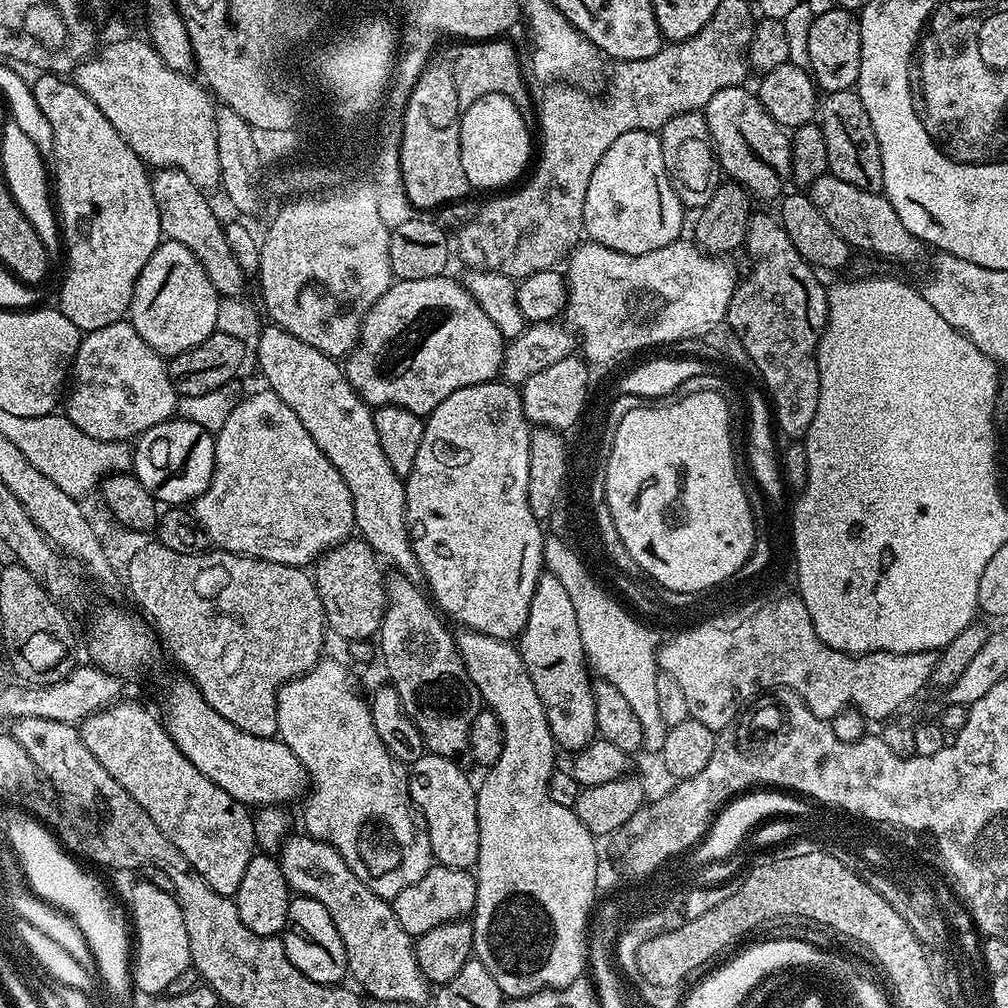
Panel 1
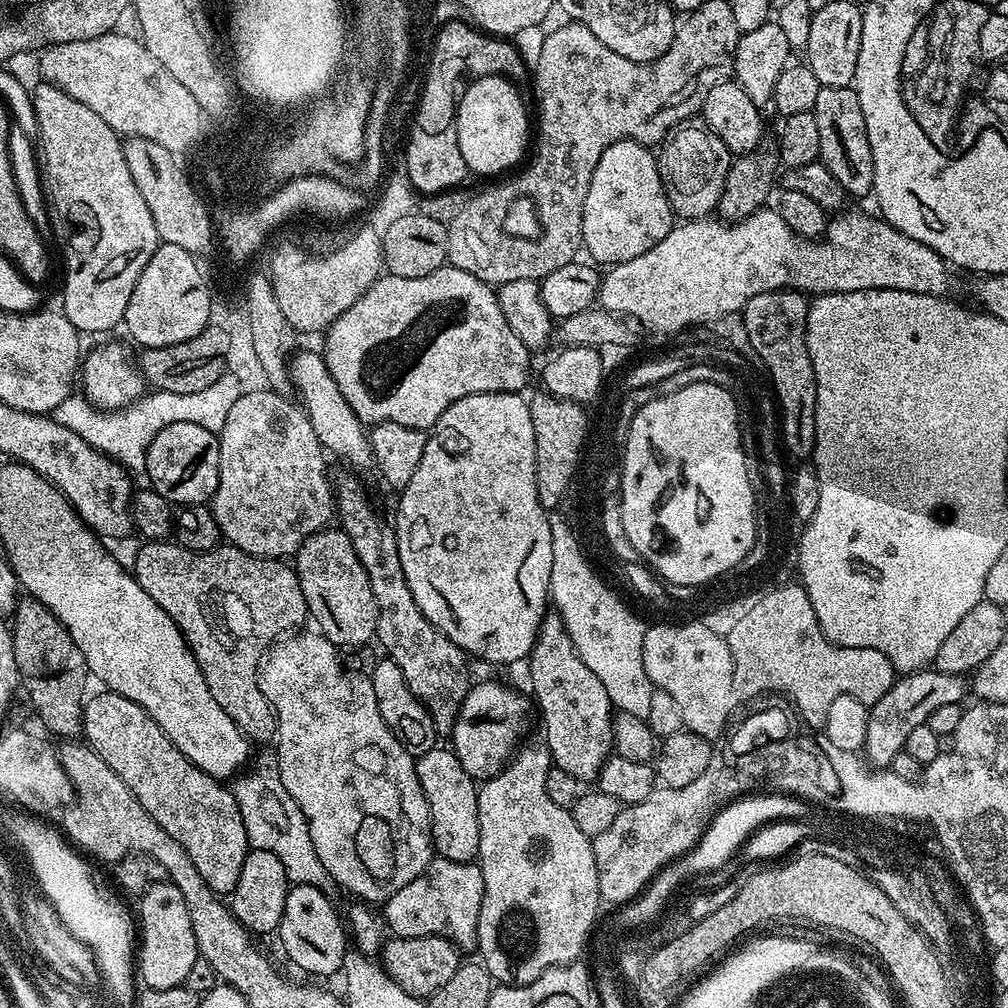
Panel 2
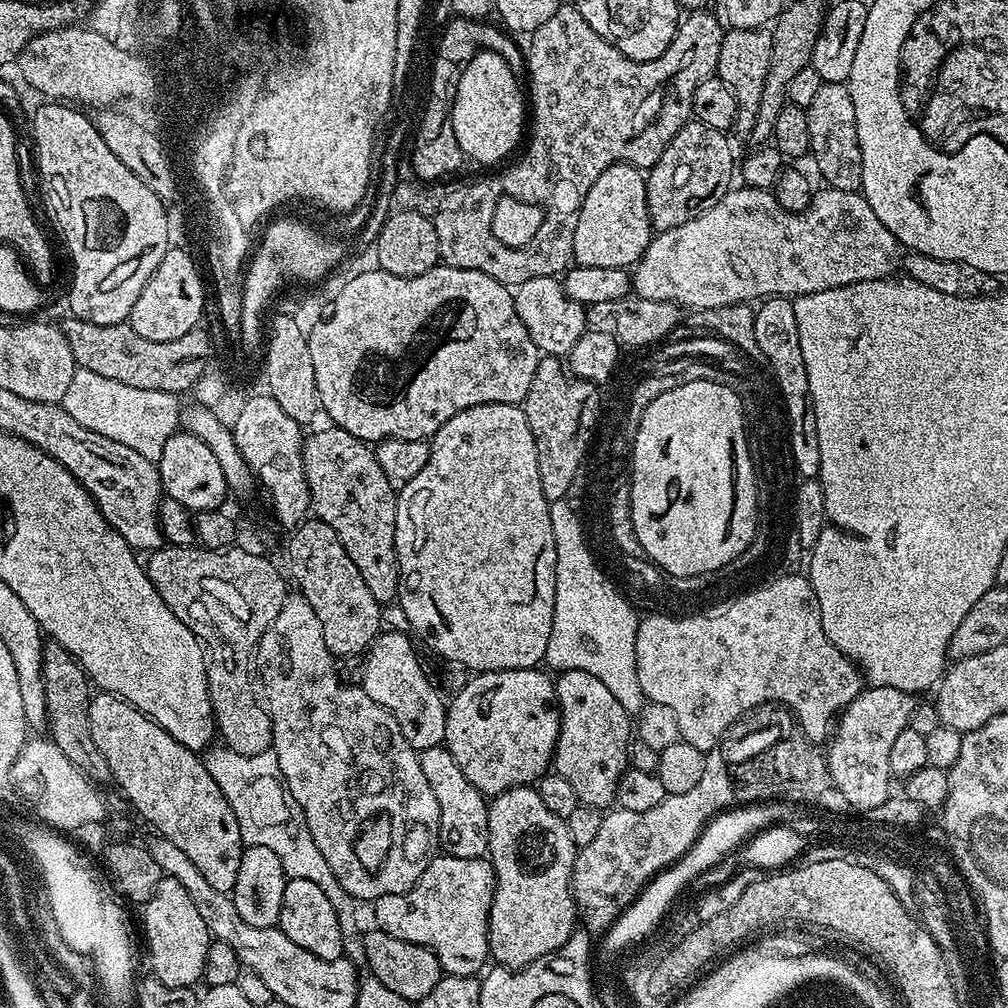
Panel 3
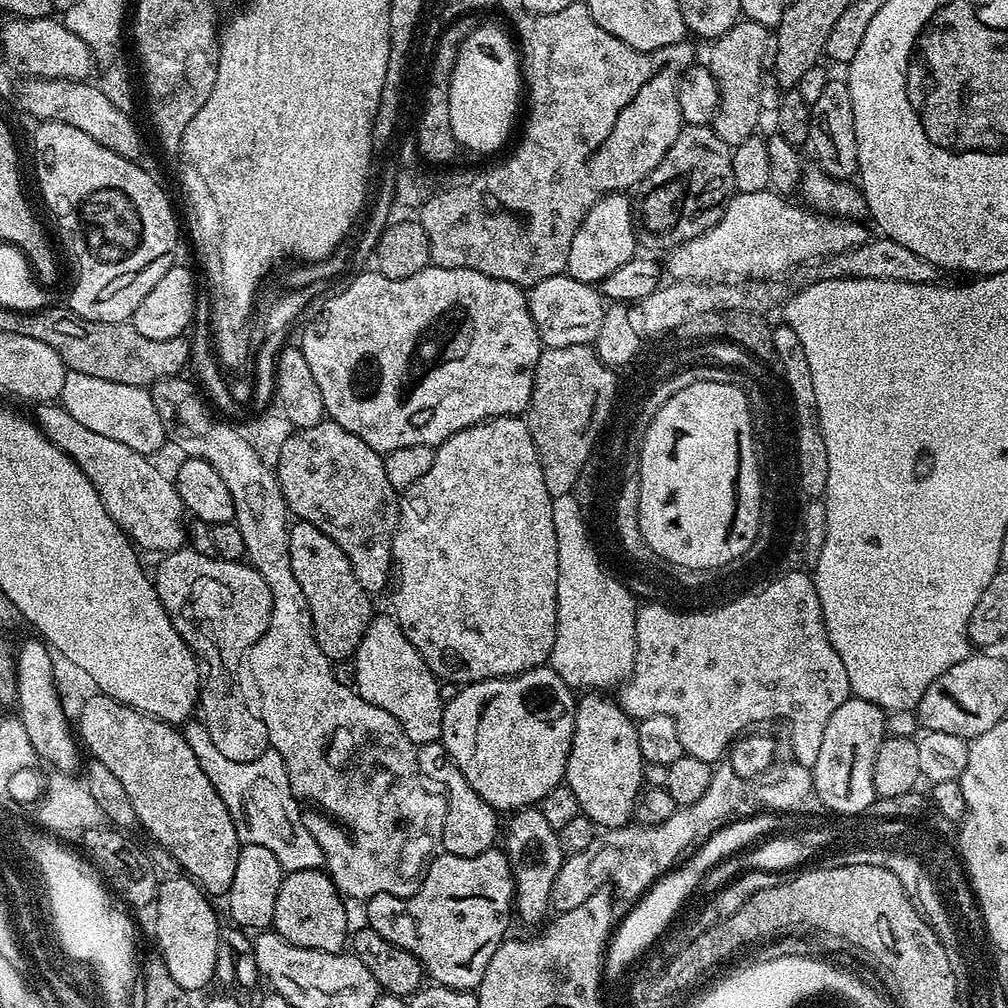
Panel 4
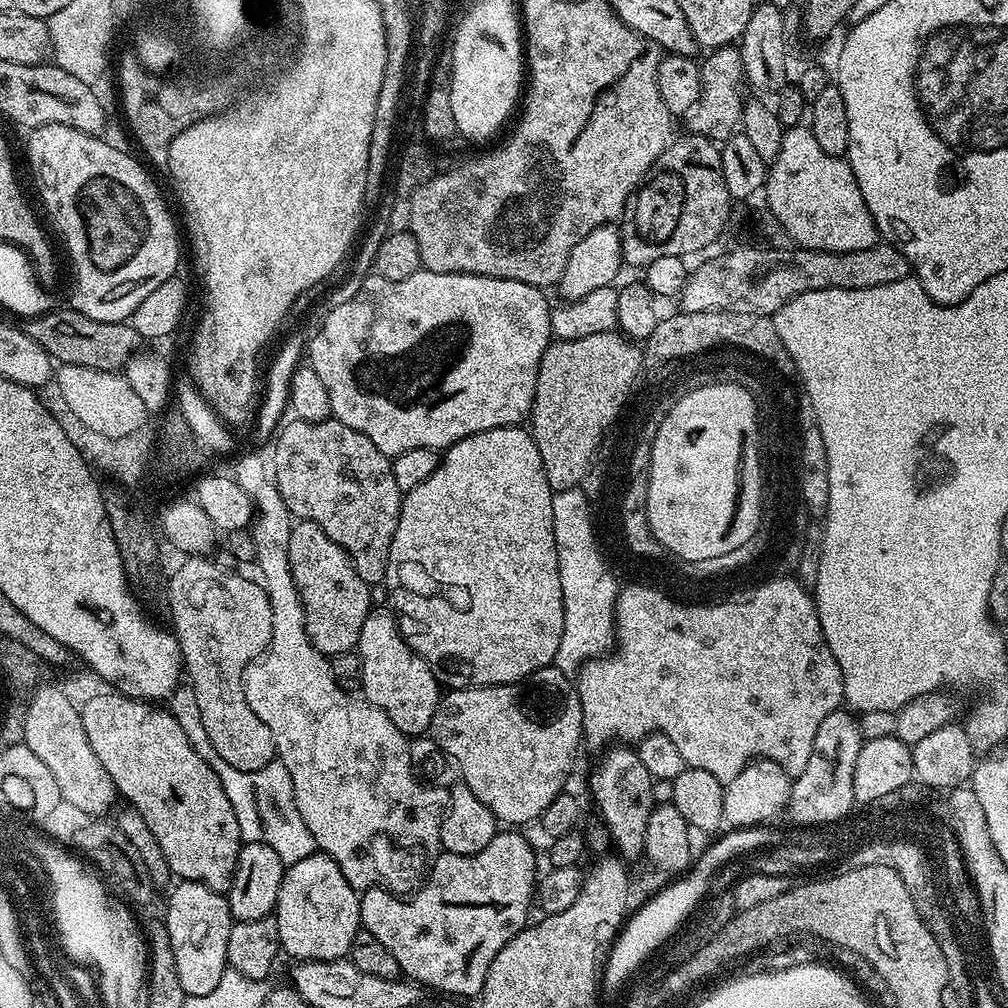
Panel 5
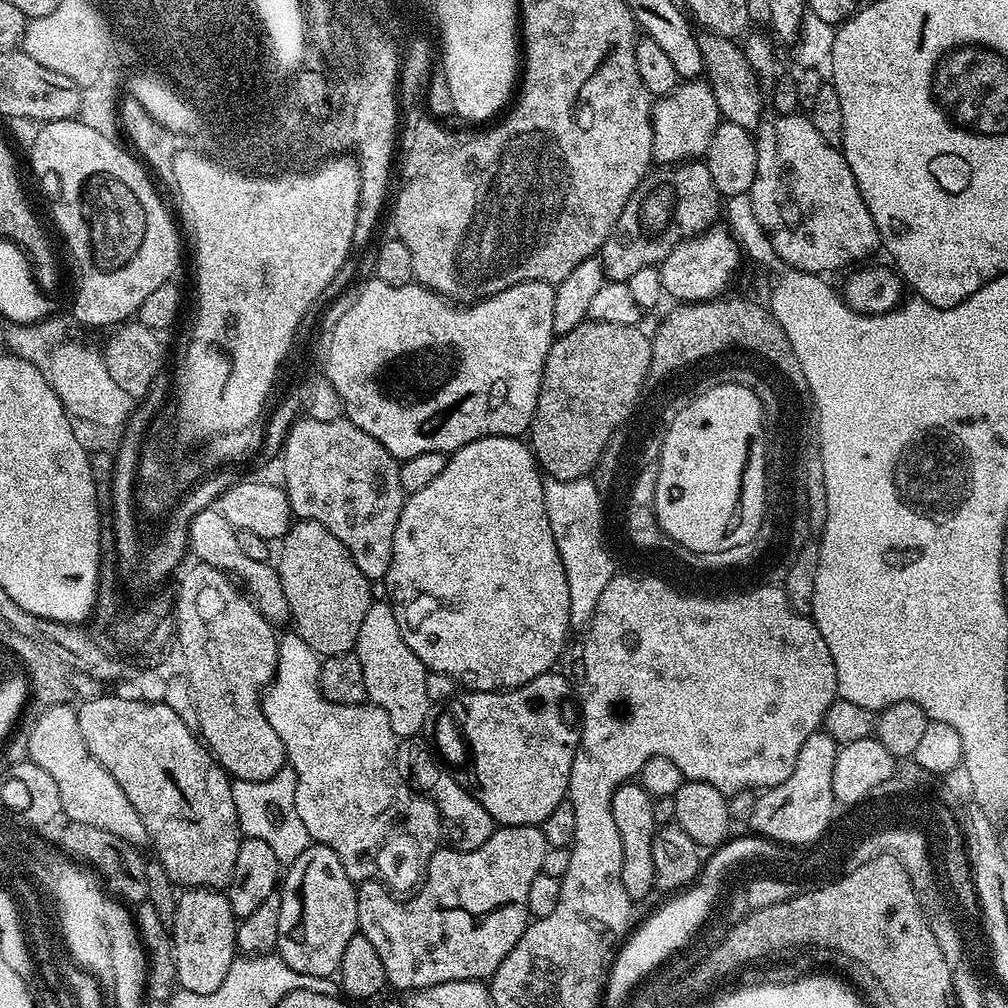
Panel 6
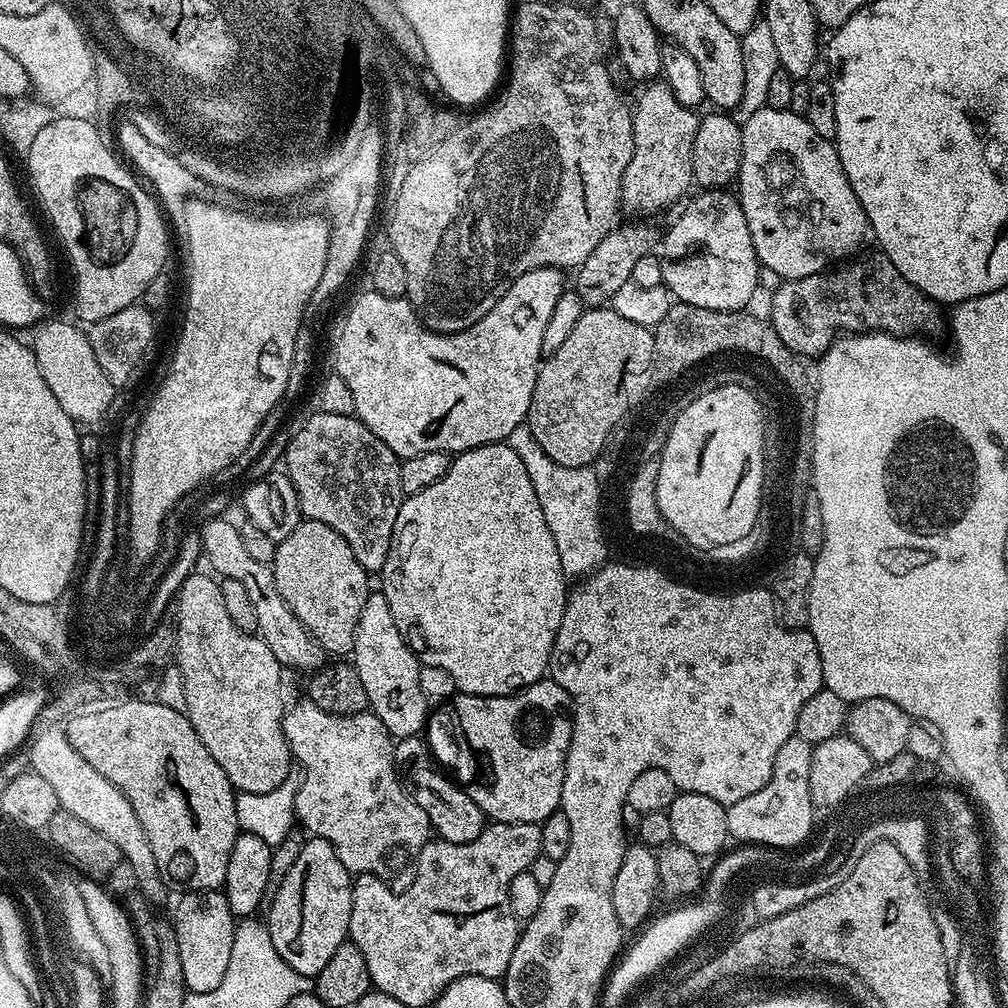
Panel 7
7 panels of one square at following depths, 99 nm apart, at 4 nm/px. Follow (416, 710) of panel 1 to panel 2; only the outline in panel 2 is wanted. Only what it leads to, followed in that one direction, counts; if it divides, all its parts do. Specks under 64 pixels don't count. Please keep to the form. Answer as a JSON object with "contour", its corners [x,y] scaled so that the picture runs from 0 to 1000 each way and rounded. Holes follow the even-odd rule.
{"contour":[[[341,476],[332,481],[331,491],[336,523],[349,536],[351,550],[355,550],[355,558],[359,558],[367,573],[367,585],[371,585],[371,597],[377,607],[372,634],[377,635],[378,644],[381,642],[385,646],[382,647],[384,654],[399,665],[399,673],[403,673],[407,688],[411,688],[423,702],[433,718],[434,727],[447,727],[466,682],[464,663],[460,660],[462,649],[450,641],[442,629],[435,627],[423,609],[415,605],[415,599],[411,597],[407,581],[403,581],[403,573],[399,569],[399,554],[395,554],[395,538],[390,521],[386,517],[384,520],[373,509],[364,486],[353,476]]]}

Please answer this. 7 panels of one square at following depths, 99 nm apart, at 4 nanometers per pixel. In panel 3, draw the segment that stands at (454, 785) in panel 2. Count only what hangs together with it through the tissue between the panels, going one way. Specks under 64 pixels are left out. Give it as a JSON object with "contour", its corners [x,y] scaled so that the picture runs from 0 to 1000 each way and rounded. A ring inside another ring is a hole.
{"contour":[[[442,741],[428,742],[416,747],[419,768],[423,768],[423,776],[427,776],[427,784],[431,784],[431,792],[435,792],[435,815],[437,831],[435,841],[439,848],[450,851],[477,851],[484,844],[484,800],[485,795],[479,786],[475,786],[454,764],[454,756]]]}

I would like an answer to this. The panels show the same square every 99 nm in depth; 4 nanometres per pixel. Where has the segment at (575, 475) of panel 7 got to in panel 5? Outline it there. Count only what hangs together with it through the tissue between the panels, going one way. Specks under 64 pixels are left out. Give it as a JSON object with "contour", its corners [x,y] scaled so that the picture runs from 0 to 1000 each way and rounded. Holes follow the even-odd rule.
{"contour":[[[566,484],[551,489],[548,493],[550,502],[550,538],[554,546],[554,569],[558,573],[558,601],[560,602],[560,624],[558,637],[554,637],[554,649],[550,661],[556,667],[574,668],[575,662],[583,655],[594,655],[608,646],[611,638],[611,611],[607,608],[610,601],[607,571],[599,567],[595,552],[591,552],[591,540],[587,540],[587,524],[583,524],[583,513],[587,502],[575,484]]]}

